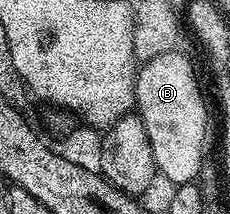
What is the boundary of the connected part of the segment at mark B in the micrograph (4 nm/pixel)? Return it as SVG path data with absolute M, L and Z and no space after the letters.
M178 53L161 54L141 63L134 79L136 113L148 132L157 173L175 184L199 177L202 153L206 150L206 102L193 64Z

